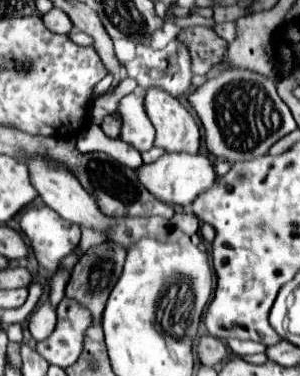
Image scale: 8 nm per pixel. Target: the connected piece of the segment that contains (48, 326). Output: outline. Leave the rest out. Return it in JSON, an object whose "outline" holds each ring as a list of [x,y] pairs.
{"outline":[[[49,299],[41,303],[28,319],[28,329],[35,341],[47,339],[53,333],[55,325],[57,325],[57,311]]]}

